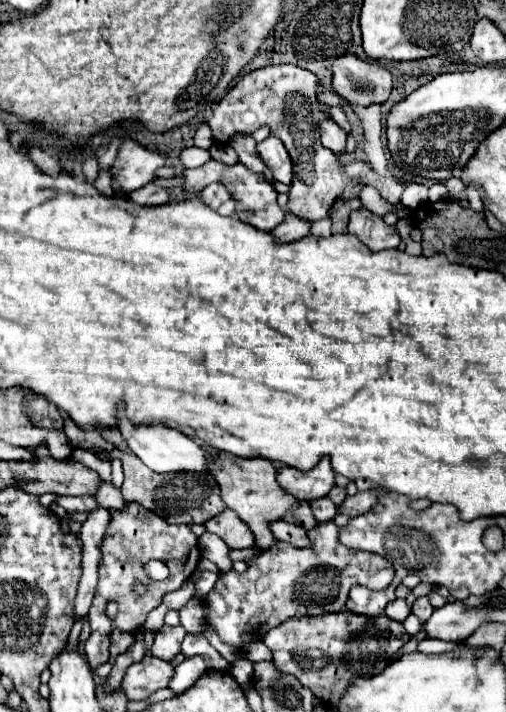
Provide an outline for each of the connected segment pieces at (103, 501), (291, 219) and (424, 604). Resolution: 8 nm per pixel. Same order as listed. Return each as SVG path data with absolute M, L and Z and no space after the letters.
M101 480L101 484L99 484L95 500L103 508L123 508L123 498L121 498L119 488L115 488L113 484L109 484L105 480Z
M287 212L285 220L277 228L271 230L271 236L275 238L275 242L281 242L281 244L295 242L295 240L305 238L309 234L309 226L311 226L309 222L305 222L297 216L293 216L291 212Z
M417 598L413 604L413 614L419 618L421 624L425 624L433 614L433 606L429 604L429 598Z

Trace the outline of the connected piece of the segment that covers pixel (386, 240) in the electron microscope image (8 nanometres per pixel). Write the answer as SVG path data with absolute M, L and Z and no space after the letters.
M365 208L351 212L349 232L355 234L361 242L365 242L373 252L397 248L401 242L399 234L395 232L395 226L387 226L379 216L369 214L369 210Z

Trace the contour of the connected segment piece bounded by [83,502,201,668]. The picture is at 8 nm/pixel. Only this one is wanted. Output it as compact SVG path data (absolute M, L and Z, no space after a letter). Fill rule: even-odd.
M127 502L123 510L109 510L111 522L107 526L107 534L101 542L101 564L99 564L99 584L95 590L95 600L89 610L89 624L91 624L91 636L83 644L87 662L91 668L97 668L99 664L105 664L109 660L109 644L111 644L111 632L114 629L131 632L141 628L147 614L157 608L163 600L163 596L171 590L181 588L181 584L193 574L193 570L199 564L201 552L197 544L197 536L191 532L189 526L173 526L165 522L159 514L143 508L141 504ZM149 558L159 558L167 564L171 570L169 578L163 582L153 582L143 574L143 564ZM137 580L143 580L149 586L149 592L137 594L133 590L133 584ZM107 602L117 602L117 614L113 618L107 616Z

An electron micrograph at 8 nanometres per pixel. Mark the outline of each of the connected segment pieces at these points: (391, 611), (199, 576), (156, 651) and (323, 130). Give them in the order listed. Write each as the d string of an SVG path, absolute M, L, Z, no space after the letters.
M395 600L395 602L391 602L391 604L385 608L385 614L387 614L389 618L393 618L393 620L403 622L405 616L409 614L409 608L407 608L407 604L405 604L403 600Z
M195 572L193 584L195 584L195 598L205 598L207 592L213 588L213 582L219 578L219 574L213 572Z
M163 626L157 634L155 634L155 644L151 648L153 656L169 662L173 656L177 656L181 652L181 642L185 638L185 628L179 626Z
M325 118L319 122L319 134L321 134L321 144L329 148L333 154L339 158L345 156L345 142L347 142L347 132L341 130L341 126L333 118Z

